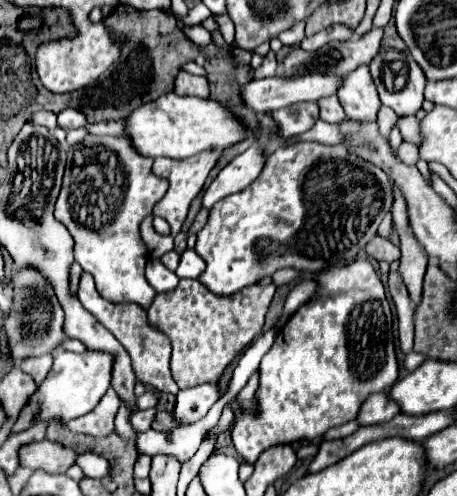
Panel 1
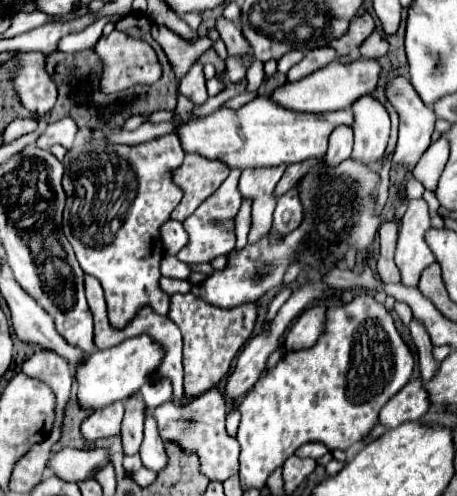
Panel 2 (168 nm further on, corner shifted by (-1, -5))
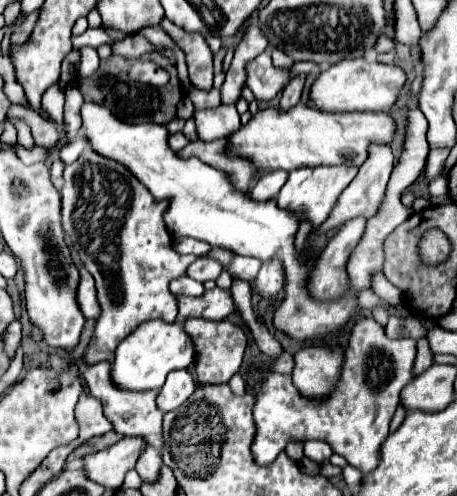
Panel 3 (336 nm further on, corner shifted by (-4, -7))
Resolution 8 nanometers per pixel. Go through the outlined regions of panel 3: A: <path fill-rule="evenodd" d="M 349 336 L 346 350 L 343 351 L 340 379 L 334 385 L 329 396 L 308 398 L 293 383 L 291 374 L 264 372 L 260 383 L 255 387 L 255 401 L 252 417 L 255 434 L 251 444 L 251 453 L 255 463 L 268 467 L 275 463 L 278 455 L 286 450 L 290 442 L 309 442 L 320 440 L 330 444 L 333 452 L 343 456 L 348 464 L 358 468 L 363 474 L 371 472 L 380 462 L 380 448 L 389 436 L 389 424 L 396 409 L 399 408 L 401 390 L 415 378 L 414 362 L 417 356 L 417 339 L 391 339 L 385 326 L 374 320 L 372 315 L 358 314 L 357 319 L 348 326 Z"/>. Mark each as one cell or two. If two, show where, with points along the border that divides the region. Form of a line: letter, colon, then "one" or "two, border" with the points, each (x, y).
A: one

